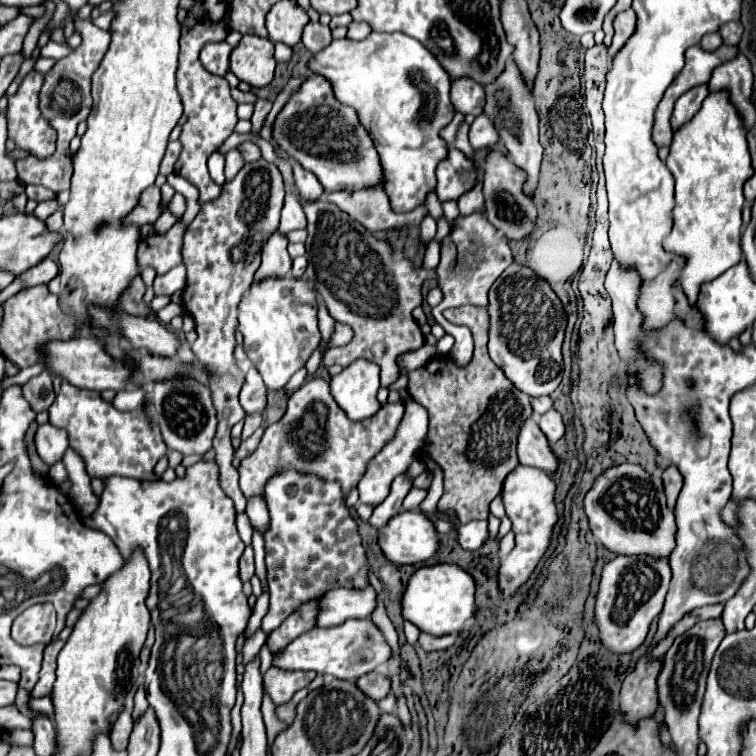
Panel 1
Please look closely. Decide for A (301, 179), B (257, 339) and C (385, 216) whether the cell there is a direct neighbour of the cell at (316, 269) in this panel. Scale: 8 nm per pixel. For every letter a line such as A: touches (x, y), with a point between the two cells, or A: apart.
A: touches (312, 200)
B: touches (313, 287)
C: touches (350, 216)

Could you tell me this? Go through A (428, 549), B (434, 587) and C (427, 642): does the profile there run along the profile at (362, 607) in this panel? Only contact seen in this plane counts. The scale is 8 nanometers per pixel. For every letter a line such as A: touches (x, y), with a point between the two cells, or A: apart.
A: apart
B: apart
C: apart

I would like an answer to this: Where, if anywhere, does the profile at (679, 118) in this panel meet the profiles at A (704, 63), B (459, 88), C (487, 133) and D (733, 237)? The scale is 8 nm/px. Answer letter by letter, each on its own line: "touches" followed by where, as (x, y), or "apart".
A: touches (676, 101)
B: apart
C: apart
D: touches (694, 115)

